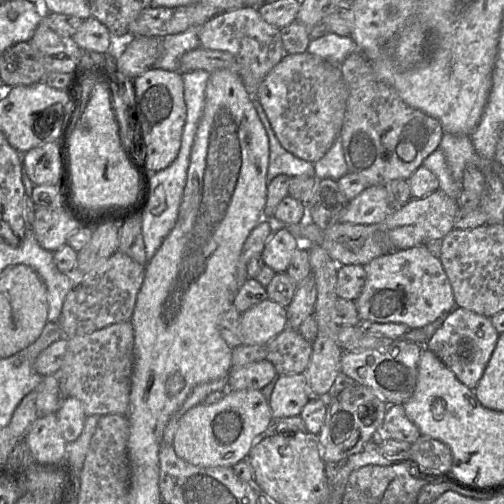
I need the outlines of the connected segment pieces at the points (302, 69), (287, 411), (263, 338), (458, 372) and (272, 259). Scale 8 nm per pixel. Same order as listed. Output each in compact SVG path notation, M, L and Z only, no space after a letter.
M308 51L287 54L261 82L257 98L282 147L315 163L331 148L342 129L348 89L339 65Z
M304 373L278 376L269 400L273 422L300 415L311 398Z
M266 298L241 313L242 345L264 344L288 326L287 307Z
M455 306L443 324L423 346L431 350L460 382L474 390L490 360L499 335L491 318Z
M277 227L261 253L264 264L274 272L286 272L294 252L301 246L286 227Z

